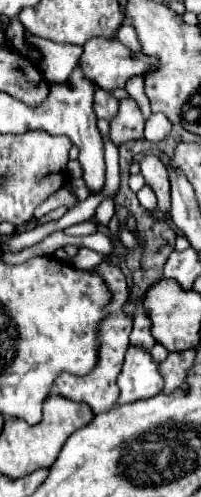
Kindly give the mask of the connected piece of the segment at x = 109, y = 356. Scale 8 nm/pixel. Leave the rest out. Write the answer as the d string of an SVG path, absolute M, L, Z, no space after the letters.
M123 313L105 317L101 321L101 327L99 327L99 343L101 343L101 347L99 347L97 367L89 375L85 375L85 377L75 377L75 375L69 375L69 373L59 375L57 381L55 381L57 393L61 397L65 397L65 399L89 405L95 415L113 409L117 405L115 399L119 399L117 375L119 375L121 367L123 367L123 359L125 359L125 353L127 353L127 347L129 347L131 329L133 329L133 319L127 319L127 315L123 315Z

